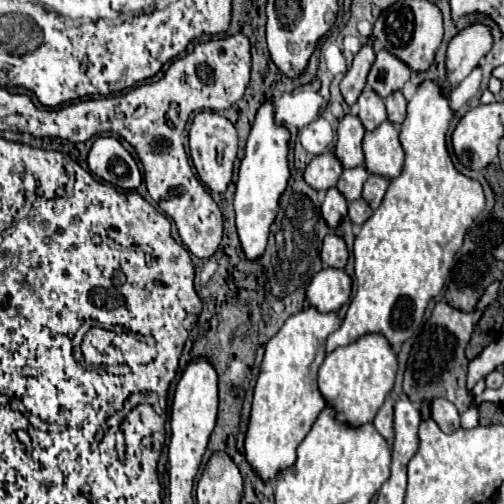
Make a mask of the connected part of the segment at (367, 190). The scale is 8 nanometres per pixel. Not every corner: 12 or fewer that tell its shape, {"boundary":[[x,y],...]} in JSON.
{"boundary":[[370,174],[364,200],[376,210],[386,194],[384,176]]}

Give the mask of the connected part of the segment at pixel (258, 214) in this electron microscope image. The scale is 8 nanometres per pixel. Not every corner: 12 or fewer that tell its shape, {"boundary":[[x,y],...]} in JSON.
{"boundary":[[256,114],[234,194],[248,260],[264,254],[290,178],[290,132]]}

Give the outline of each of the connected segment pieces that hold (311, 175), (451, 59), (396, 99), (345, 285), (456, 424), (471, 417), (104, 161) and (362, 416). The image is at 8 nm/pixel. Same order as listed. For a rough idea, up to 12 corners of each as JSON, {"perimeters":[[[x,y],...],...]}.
{"perimeters":[[[334,152],[314,156],[304,178],[316,190],[336,186],[342,164]],[[472,22],[448,44],[448,78],[458,86],[490,52],[490,26]],[[402,92],[386,98],[388,120],[396,126],[406,118],[406,98]],[[324,268],[306,298],[320,312],[340,310],[350,300],[352,278]],[[446,398],[432,402],[432,418],[446,434],[460,428],[460,414]],[[476,402],[461,414],[461,427],[472,429],[479,425]],[[112,136],[88,154],[94,176],[124,192],[142,182],[136,160]],[[384,334],[330,352],[318,386],[340,420],[374,420],[398,360]]]}

